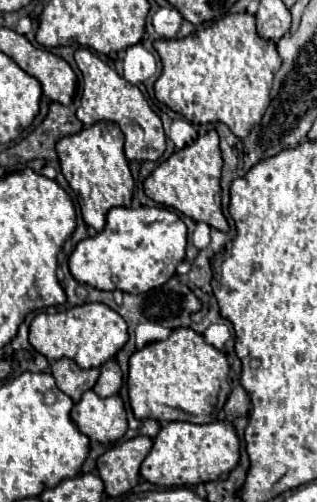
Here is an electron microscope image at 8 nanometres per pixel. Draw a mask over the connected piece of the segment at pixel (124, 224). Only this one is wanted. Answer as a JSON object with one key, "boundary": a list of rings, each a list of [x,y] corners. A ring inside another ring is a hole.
{"boundary":[[[149,206],[138,207],[138,209],[114,207],[108,213],[104,231],[100,231],[96,237],[82,239],[76,245],[74,253],[70,255],[68,265],[70,265],[70,273],[80,283],[88,283],[88,285],[92,285],[96,289],[104,289],[104,291],[120,289],[124,293],[138,295],[138,293],[146,293],[154,287],[164,285],[176,273],[176,265],[184,259],[184,253],[186,253],[186,225],[174,211]]]}

